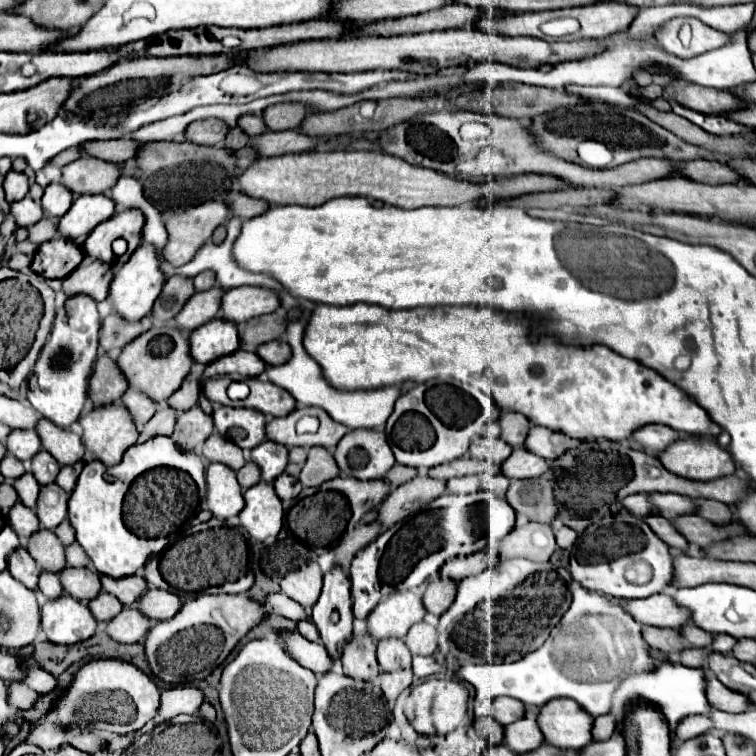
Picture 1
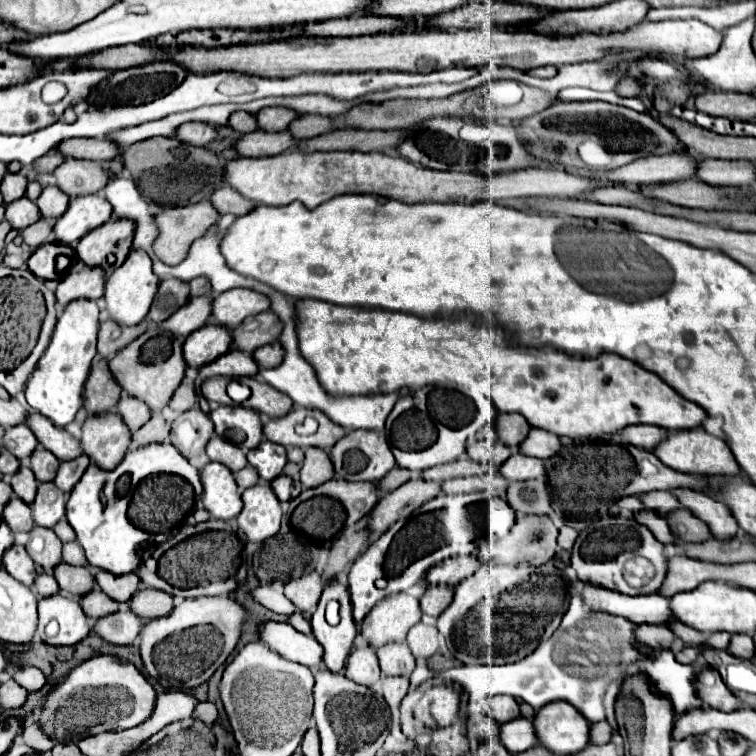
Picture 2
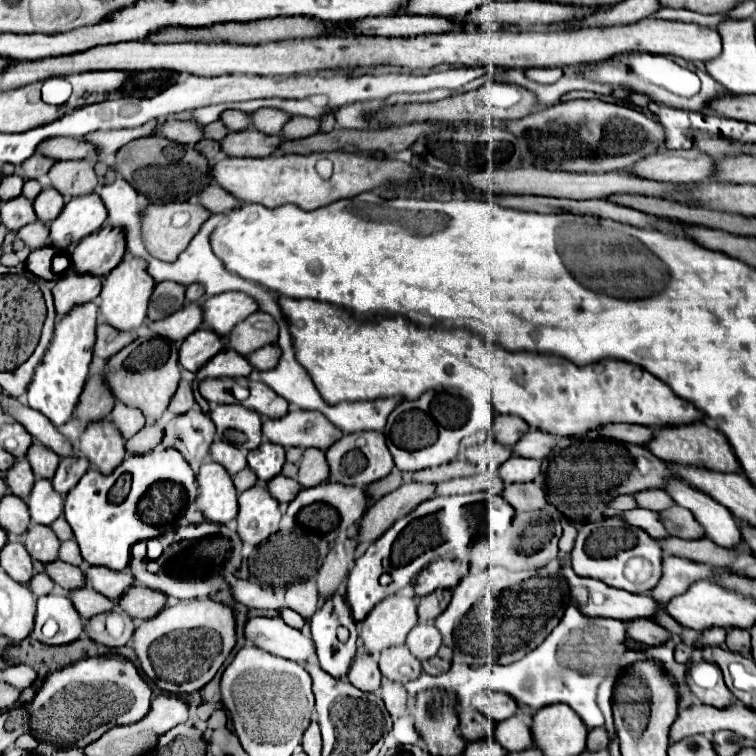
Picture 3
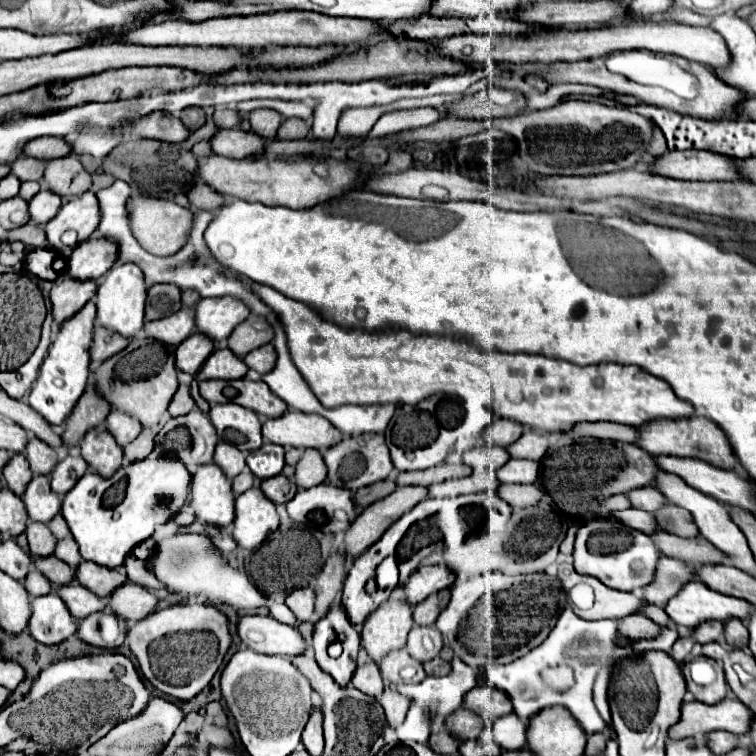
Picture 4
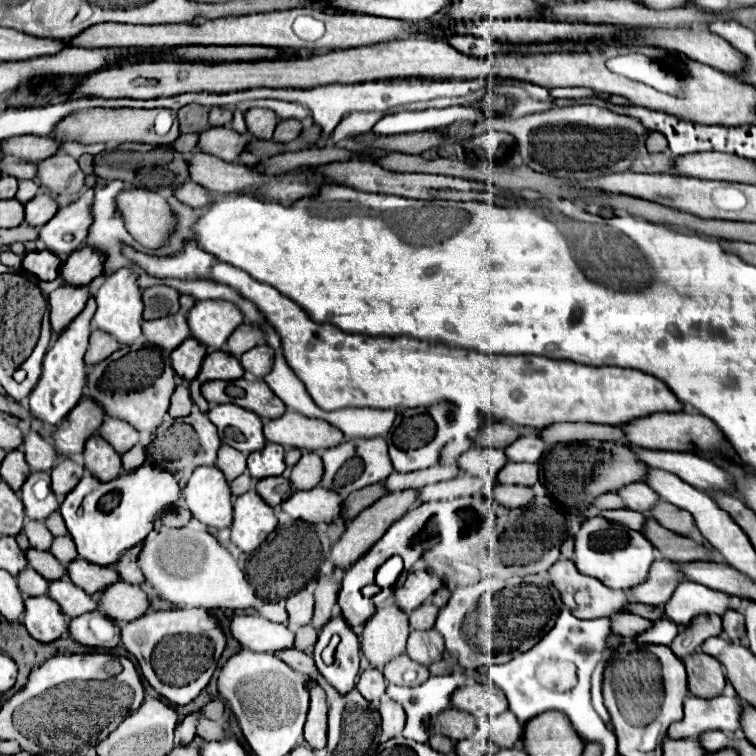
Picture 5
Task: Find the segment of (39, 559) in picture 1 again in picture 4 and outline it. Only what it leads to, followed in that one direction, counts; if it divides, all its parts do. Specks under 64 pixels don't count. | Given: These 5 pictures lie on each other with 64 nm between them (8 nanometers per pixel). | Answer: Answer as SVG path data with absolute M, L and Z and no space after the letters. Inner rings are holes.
M28 522L26 524L26 536L28 536L28 544L30 544L30 554L32 556L50 556L54 552L56 538L48 530L46 524Z

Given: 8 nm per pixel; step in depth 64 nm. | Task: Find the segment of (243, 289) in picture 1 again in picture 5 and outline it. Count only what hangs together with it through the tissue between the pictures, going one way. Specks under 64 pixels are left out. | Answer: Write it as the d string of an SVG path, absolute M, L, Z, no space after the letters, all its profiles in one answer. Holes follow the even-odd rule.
M222 300L196 302L188 314L192 338L196 338L208 352L220 350L236 326L242 324L240 310Z

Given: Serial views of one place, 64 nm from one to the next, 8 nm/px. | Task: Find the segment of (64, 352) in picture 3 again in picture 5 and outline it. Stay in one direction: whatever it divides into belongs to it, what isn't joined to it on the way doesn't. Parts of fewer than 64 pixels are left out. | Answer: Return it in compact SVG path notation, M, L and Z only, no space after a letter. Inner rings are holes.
M90 298L82 314L78 314L78 318L68 324L68 328L58 336L54 346L46 352L44 364L42 364L42 376L38 384L34 386L34 390L30 392L30 412L34 418L48 424L58 424L78 404L86 384L86 370L84 370L82 358L88 348L90 318L94 316L94 312L96 312L96 302L94 298Z

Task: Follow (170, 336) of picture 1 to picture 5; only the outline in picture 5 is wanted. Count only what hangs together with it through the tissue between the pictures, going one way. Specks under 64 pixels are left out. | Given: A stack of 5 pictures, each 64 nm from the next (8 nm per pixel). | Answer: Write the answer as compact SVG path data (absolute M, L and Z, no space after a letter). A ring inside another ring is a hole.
M164 360L164 372L162 372L162 376L160 378L156 378L156 382L150 386L150 388L146 388L146 390L138 390L138 392L130 392L130 394L122 394L122 392L116 392L116 394L110 394L110 392L104 392L104 390L100 390L96 384L98 384L98 374L100 372L90 372L90 376L88 376L88 386L86 386L86 392L84 392L84 396L82 398L92 398L96 404L100 404L102 408L104 408L104 412L108 414L108 416L114 416L114 418L118 418L118 420L126 420L134 430L138 430L138 432L154 432L158 426L160 426L160 422L162 422L162 418L164 418L164 414L168 412L168 404L170 404L170 396L172 396L172 392L174 392L174 388L176 388L176 382L174 382L174 370L170 368L170 362L168 360Z

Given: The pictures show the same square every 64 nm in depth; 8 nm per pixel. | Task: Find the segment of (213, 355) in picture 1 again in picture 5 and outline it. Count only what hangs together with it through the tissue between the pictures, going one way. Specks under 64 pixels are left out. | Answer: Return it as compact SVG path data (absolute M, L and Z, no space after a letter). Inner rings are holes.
M188 338L170 354L170 360L172 360L174 372L180 378L194 380L194 376L200 370L200 364L202 364L204 356L206 356L206 348L202 344L198 344L196 340Z

